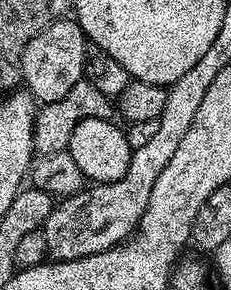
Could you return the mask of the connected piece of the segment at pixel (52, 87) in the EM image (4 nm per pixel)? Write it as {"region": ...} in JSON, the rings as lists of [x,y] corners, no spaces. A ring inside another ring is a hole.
{"region":[[[56,18],[23,48],[21,81],[24,89],[41,104],[63,100],[63,96],[67,96],[67,92],[71,92],[71,88],[75,88],[75,84],[79,84],[86,77],[85,63],[90,49],[90,43],[76,18]]]}

